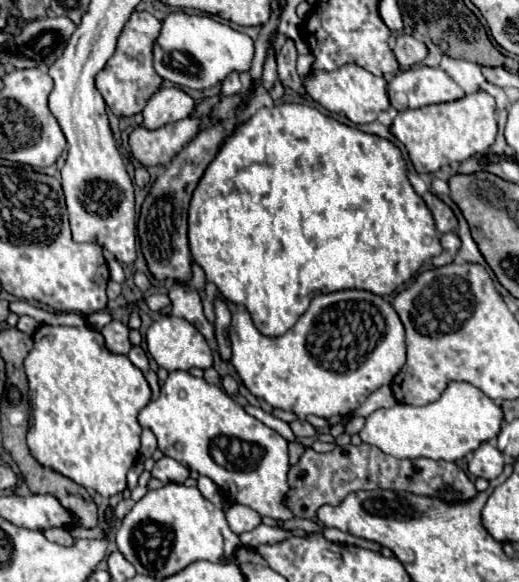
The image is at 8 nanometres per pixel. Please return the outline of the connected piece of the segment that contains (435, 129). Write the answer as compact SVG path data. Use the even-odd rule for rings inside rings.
M485 90L465 94L459 100L445 104L431 104L417 110L401 110L393 120L391 132L403 142L407 154L419 174L439 170L443 164L463 162L473 154L487 152L497 136L495 100Z

